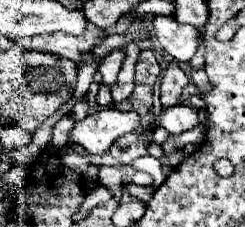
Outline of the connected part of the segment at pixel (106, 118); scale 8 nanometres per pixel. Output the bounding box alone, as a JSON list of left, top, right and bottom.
[68,108,140,156]

